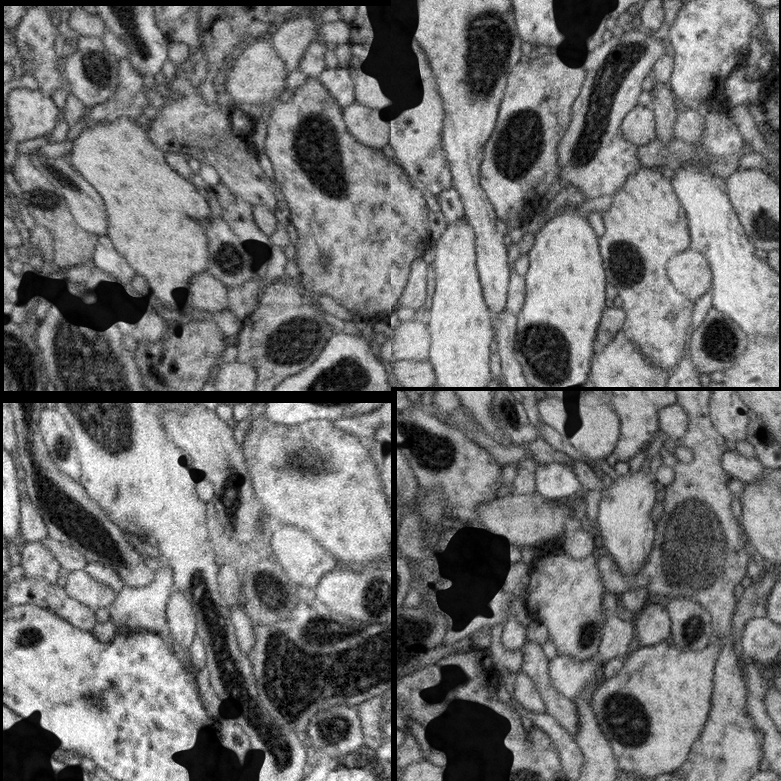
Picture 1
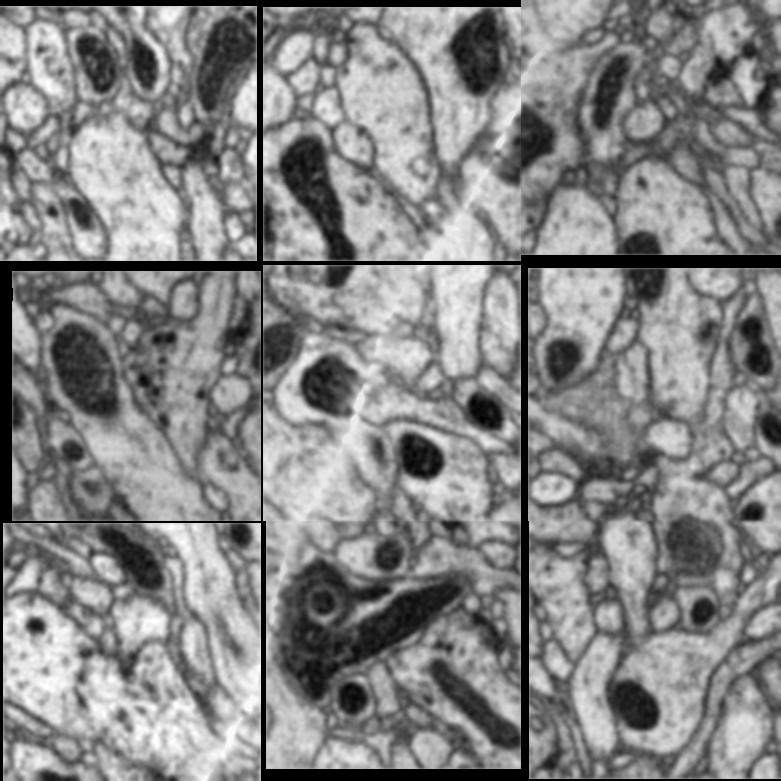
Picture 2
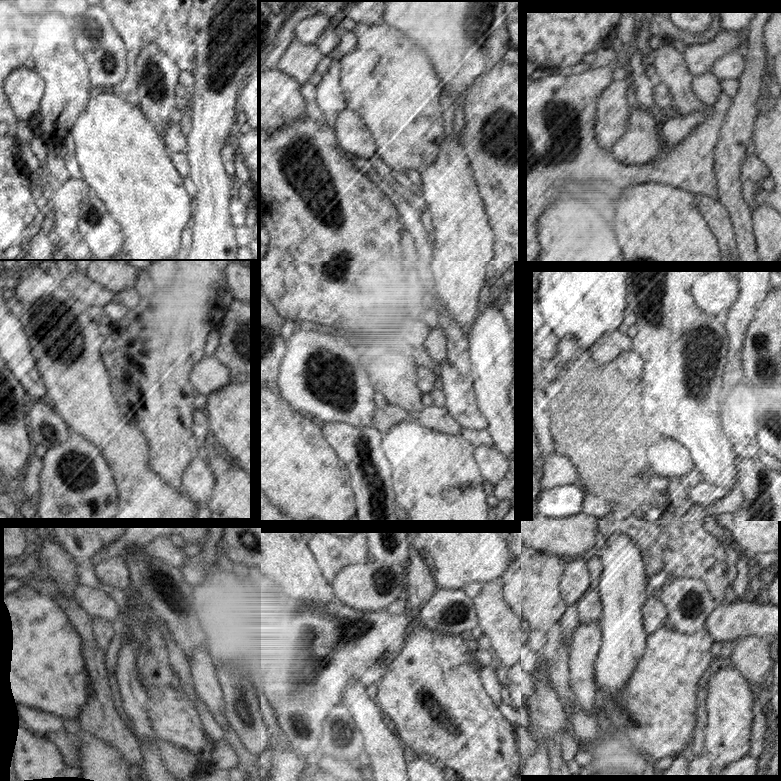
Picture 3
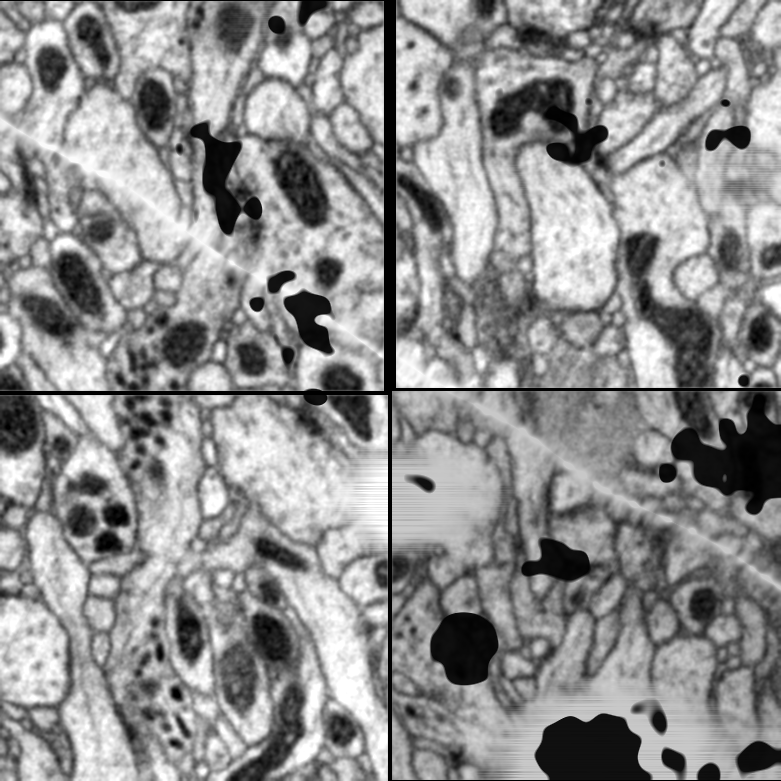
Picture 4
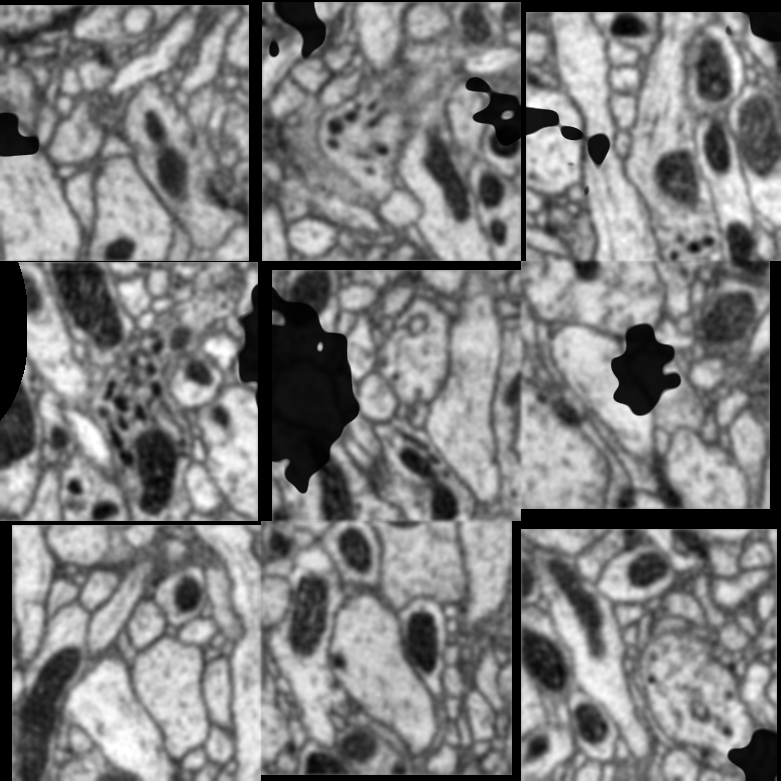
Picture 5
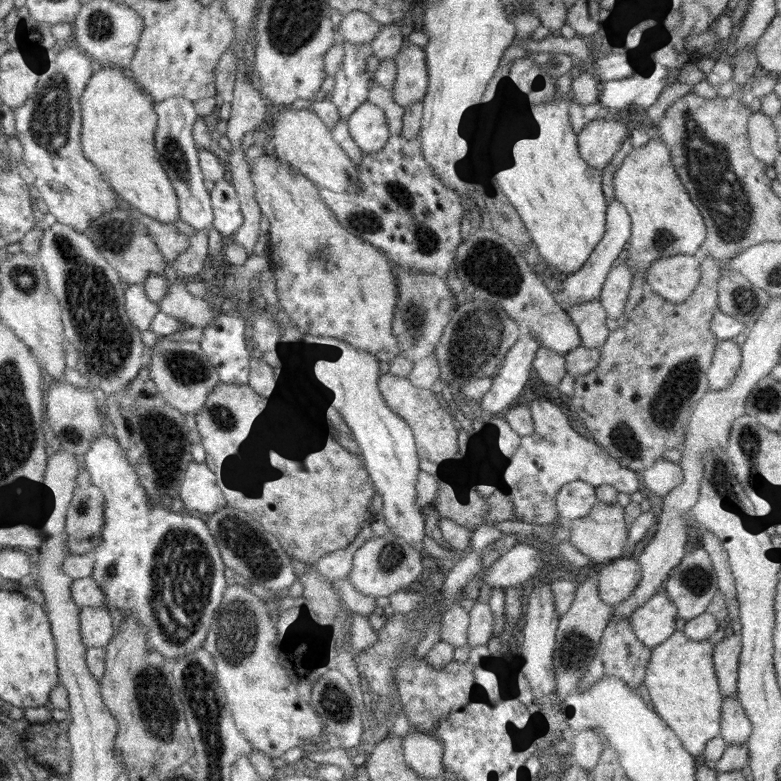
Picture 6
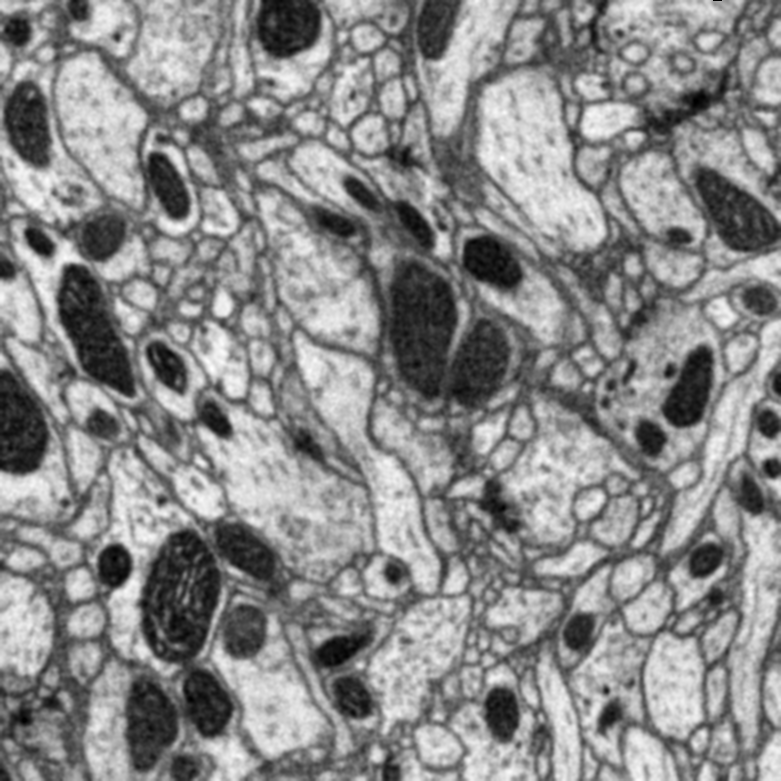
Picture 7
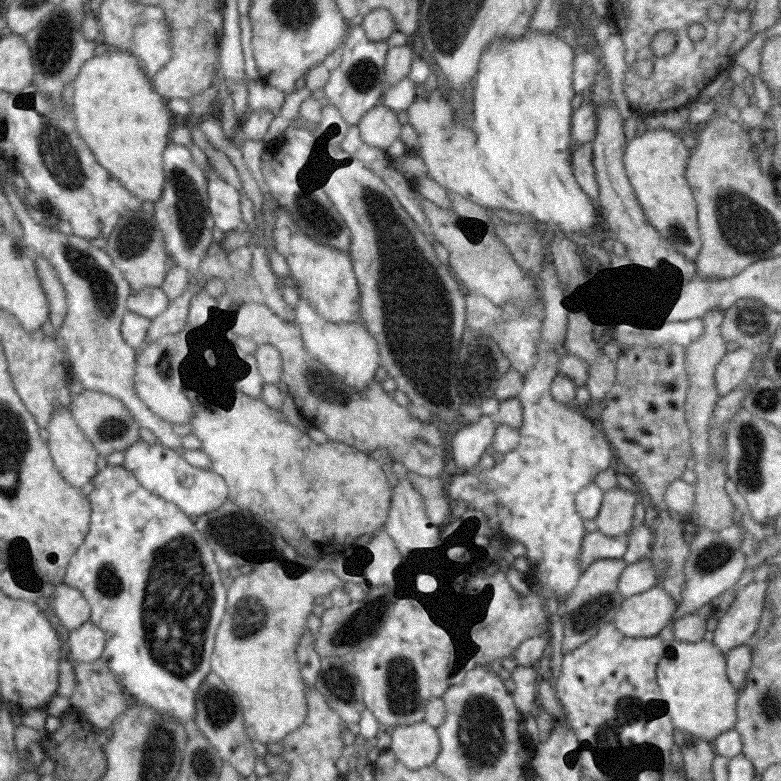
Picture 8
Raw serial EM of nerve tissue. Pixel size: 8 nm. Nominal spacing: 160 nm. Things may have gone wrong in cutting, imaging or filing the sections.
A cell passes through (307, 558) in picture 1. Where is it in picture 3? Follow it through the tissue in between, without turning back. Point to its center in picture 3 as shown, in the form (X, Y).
(333, 553)

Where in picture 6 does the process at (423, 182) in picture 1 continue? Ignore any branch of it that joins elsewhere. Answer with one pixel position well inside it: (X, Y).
(412, 82)

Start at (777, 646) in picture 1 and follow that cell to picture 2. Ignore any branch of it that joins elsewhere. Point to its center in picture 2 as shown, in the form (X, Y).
(765, 623)

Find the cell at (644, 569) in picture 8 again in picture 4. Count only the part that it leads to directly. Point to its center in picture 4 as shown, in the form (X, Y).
(609, 596)

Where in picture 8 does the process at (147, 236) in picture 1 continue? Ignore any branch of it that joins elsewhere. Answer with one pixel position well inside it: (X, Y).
(126, 122)

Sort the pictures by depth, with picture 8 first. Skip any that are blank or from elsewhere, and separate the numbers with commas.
8, 7, 6, 5, 4, 3, 2, 1

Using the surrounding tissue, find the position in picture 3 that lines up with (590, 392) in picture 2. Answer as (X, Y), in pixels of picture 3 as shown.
(592, 403)

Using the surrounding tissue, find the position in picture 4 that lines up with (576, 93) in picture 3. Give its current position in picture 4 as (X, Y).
(570, 74)

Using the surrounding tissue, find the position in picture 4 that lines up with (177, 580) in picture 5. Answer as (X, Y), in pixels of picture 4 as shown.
(692, 578)

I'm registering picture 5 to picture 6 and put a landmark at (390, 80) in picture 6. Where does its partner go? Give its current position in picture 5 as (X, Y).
(401, 349)

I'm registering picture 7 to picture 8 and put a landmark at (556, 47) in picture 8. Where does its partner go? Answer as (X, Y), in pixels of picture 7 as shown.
(544, 60)

